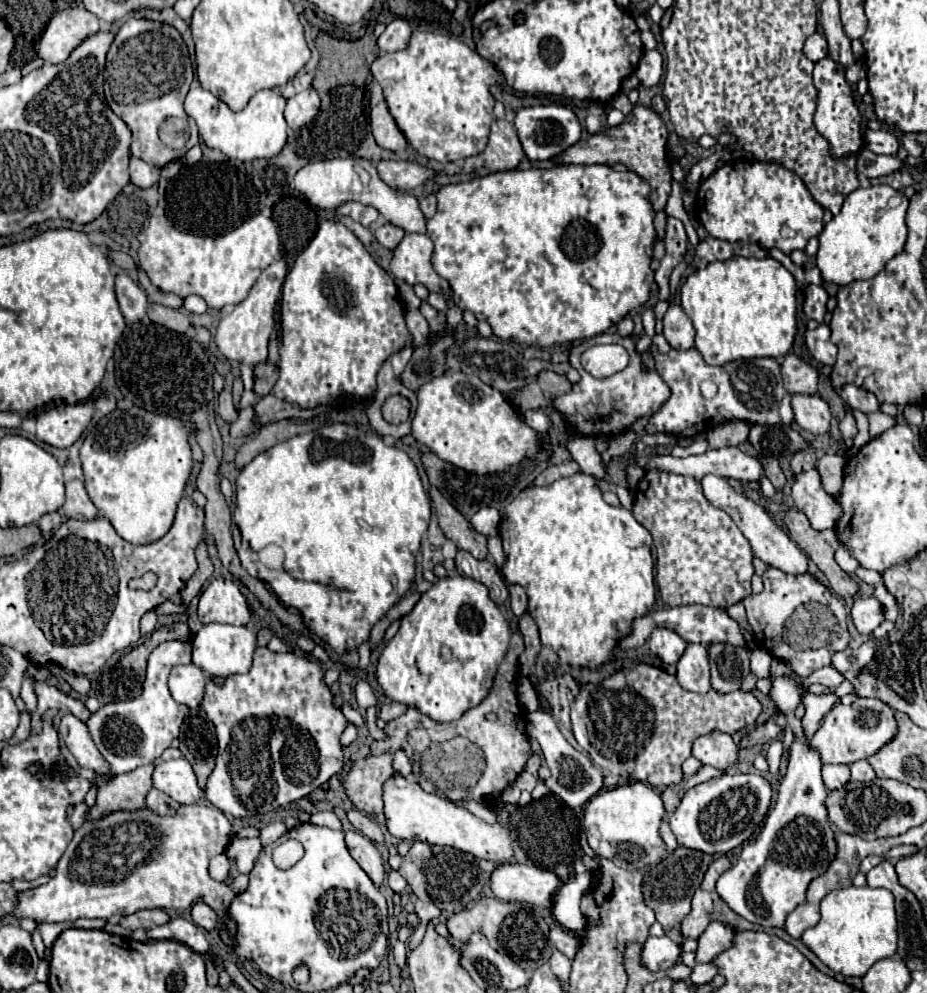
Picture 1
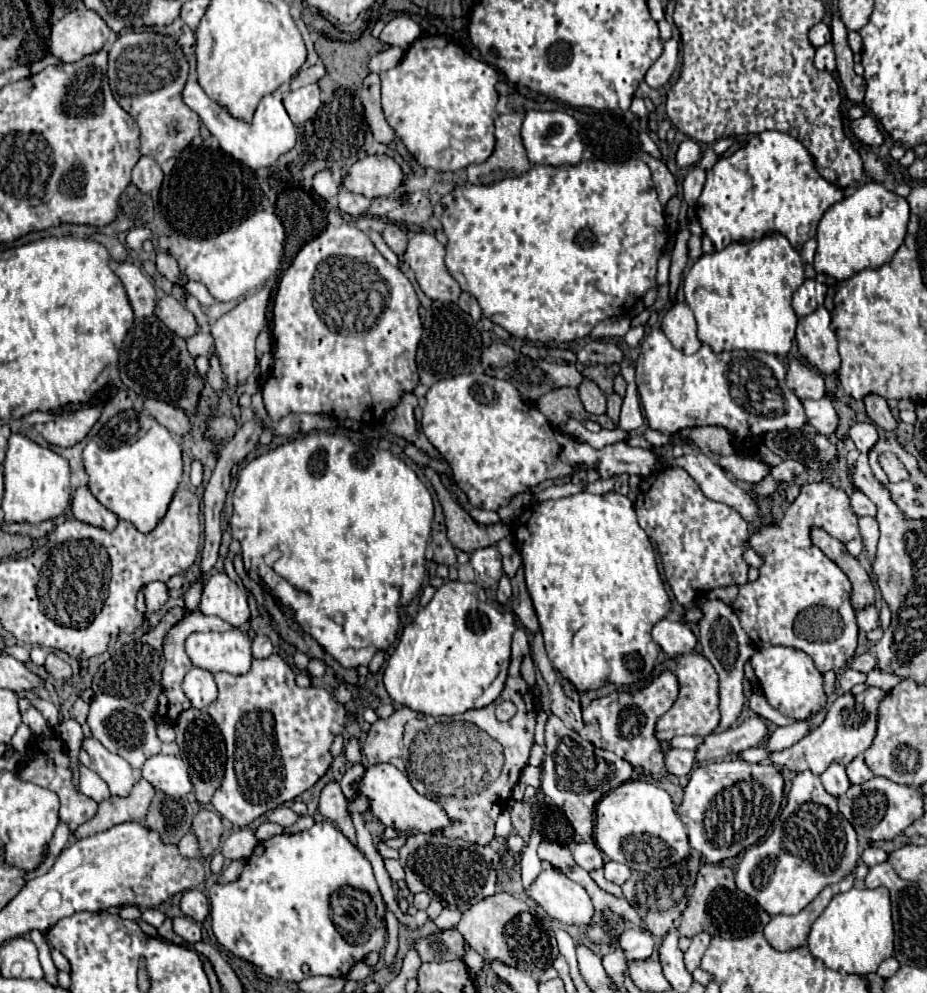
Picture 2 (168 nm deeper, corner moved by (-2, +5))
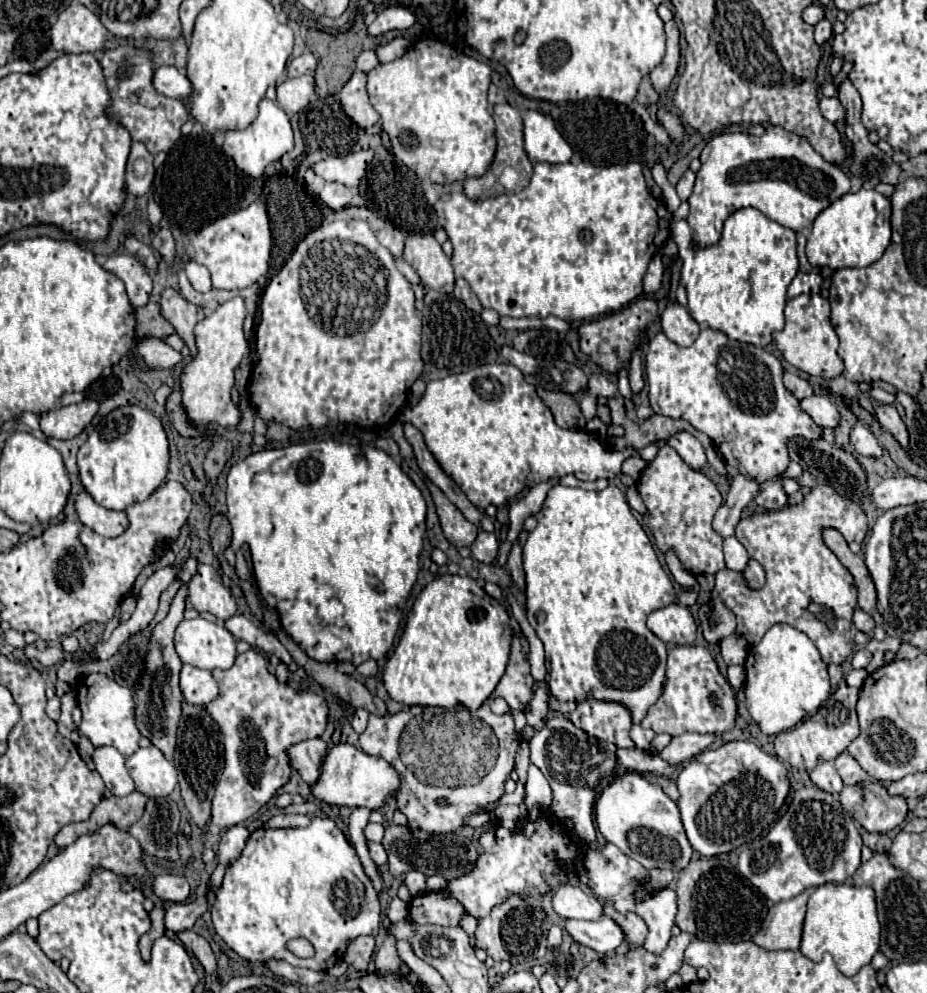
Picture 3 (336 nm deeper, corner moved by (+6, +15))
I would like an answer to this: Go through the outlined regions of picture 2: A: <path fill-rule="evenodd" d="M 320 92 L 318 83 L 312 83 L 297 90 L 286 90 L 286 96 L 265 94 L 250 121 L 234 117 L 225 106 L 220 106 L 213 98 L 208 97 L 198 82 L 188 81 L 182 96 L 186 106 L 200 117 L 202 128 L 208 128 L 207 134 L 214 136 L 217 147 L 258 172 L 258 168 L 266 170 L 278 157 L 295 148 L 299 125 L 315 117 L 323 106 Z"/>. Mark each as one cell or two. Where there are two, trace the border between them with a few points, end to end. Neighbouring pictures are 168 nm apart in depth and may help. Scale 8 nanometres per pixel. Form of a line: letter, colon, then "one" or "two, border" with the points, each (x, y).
A: two, border (282, 96), (285, 111), (297, 128)

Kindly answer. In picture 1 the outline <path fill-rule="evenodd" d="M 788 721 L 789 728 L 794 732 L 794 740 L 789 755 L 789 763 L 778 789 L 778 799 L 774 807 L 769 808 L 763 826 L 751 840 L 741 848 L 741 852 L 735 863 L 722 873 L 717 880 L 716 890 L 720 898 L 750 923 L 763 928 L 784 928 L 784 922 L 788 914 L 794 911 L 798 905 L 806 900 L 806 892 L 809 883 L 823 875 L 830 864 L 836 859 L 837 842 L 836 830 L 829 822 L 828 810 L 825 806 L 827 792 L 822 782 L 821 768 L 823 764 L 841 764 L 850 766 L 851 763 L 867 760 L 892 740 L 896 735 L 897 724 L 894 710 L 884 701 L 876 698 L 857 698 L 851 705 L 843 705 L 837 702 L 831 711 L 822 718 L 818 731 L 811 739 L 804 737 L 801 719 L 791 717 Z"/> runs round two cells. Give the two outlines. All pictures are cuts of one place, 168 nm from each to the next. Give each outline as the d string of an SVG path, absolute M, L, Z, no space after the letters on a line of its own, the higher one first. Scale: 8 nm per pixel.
M857 698L851 705L837 702L831 711L822 718L818 731L808 741L808 746L820 755L823 764L841 764L867 760L892 740L896 735L897 724L894 710L884 701L876 698Z
M794 716L787 721L788 729L794 732L795 738L789 755L788 770L780 779L776 804L772 809L769 808L758 833L742 846L739 856L736 857L737 861L732 863L725 873L722 873L716 883L718 895L730 909L741 915L743 919L763 928L784 928L788 914L805 902L809 883L830 868L837 854L836 830L829 822L828 810L825 806L825 799L829 792L822 782L823 763L821 763L820 755L808 746L809 739L804 737L801 719Z

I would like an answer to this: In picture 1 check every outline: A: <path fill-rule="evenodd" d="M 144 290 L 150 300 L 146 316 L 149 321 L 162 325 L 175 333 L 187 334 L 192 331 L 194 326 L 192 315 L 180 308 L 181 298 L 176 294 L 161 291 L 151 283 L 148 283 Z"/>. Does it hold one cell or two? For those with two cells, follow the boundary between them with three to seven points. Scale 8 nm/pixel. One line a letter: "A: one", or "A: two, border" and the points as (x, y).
A: two, border (150, 301), (155, 301), (165, 306), (179, 307)

